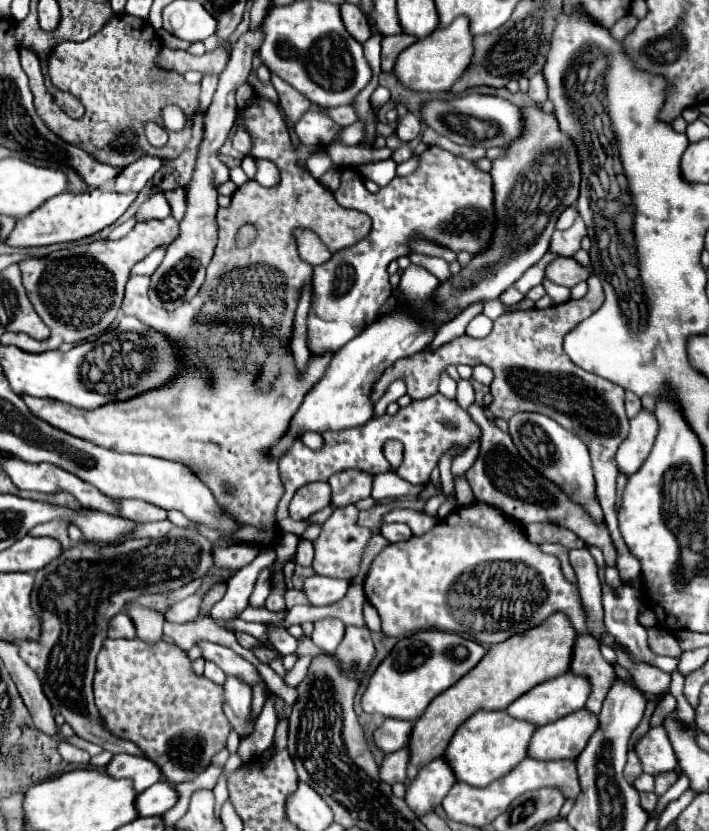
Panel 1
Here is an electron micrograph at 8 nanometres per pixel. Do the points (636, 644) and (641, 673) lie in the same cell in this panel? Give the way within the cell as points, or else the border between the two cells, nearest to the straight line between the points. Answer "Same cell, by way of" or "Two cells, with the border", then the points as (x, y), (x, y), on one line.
Two cells, with the border (605, 631), (608, 631), (619, 643), (626, 646), (634, 655), (634, 658), (637, 658), (644, 664), (658, 667), (660, 670), (671, 675)

